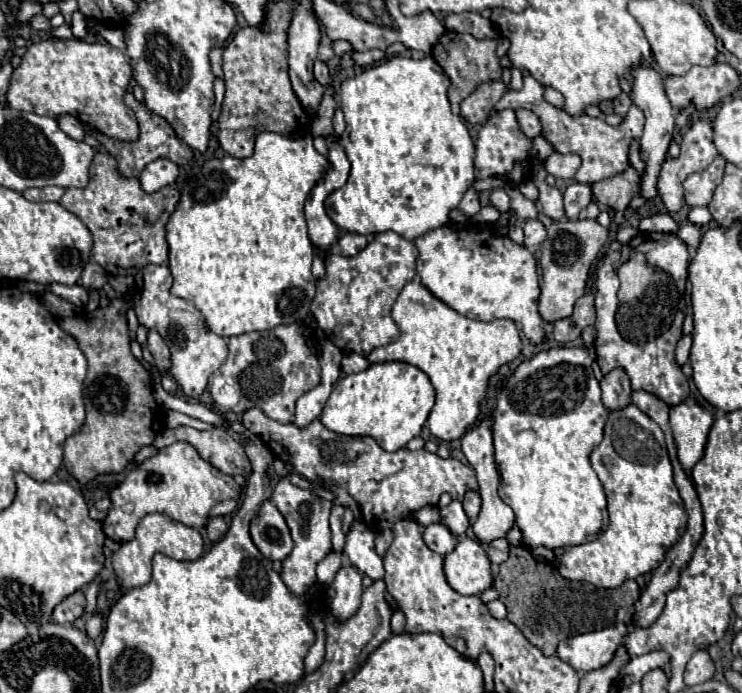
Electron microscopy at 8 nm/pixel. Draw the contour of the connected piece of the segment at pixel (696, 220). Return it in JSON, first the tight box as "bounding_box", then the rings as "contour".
{"bounding_box":[689,206,711,226],"contour":[[[695,206],[695,208],[691,208],[691,212],[689,212],[689,220],[691,220],[693,224],[697,224],[697,226],[705,226],[705,224],[711,222],[711,212],[709,212],[707,206]]]}

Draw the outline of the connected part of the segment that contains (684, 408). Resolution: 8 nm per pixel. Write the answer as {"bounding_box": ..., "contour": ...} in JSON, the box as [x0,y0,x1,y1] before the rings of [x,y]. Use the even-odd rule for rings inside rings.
{"bounding_box":[671,400,711,480],"contour":[[[685,400],[679,406],[671,408],[671,430],[677,446],[677,456],[689,480],[691,468],[703,458],[703,448],[707,444],[711,424],[711,412],[701,408],[695,400]]]}

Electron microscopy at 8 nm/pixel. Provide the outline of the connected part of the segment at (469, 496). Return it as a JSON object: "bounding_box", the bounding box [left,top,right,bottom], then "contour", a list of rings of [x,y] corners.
{"bounding_box":[463,490,481,522],"contour":[[[469,490],[469,492],[465,494],[463,508],[465,508],[467,516],[469,516],[469,518],[471,518],[471,522],[473,522],[473,520],[477,518],[477,514],[479,514],[479,508],[481,508],[481,498],[479,498],[479,492]]]}

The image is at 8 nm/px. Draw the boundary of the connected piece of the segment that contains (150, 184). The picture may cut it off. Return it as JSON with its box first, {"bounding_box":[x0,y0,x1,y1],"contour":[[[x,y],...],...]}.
{"bounding_box":[139,158,179,192],"contour":[[[159,158],[145,166],[139,180],[141,180],[141,186],[145,192],[157,192],[159,188],[173,184],[177,180],[177,174],[179,174],[179,168],[171,160]]]}

